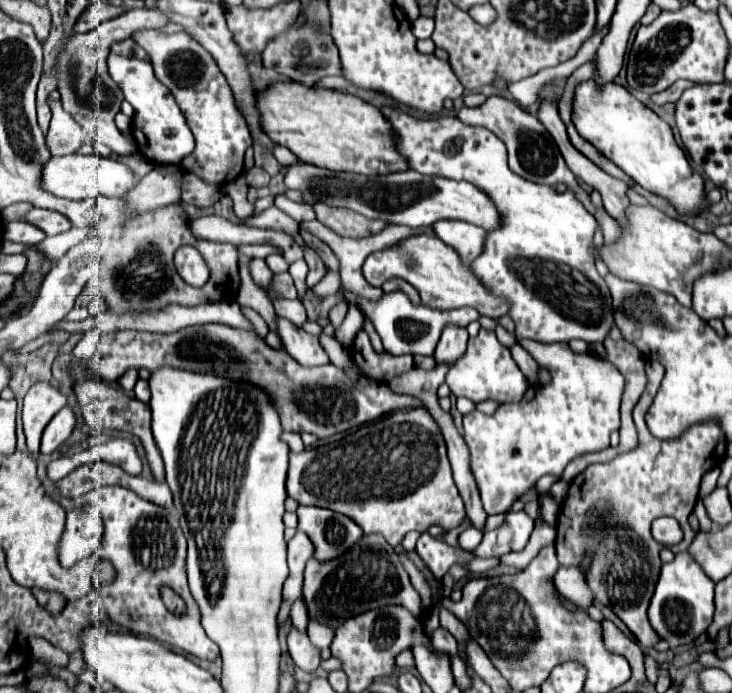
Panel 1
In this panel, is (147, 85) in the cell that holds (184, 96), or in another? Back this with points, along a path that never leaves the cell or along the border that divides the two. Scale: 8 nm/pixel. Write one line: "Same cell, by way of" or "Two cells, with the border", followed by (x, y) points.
Two cells, with the border (149, 59), (153, 66), (155, 77), (171, 91), (171, 95), (175, 98), (175, 103), (185, 116), (187, 125), (194, 135)

